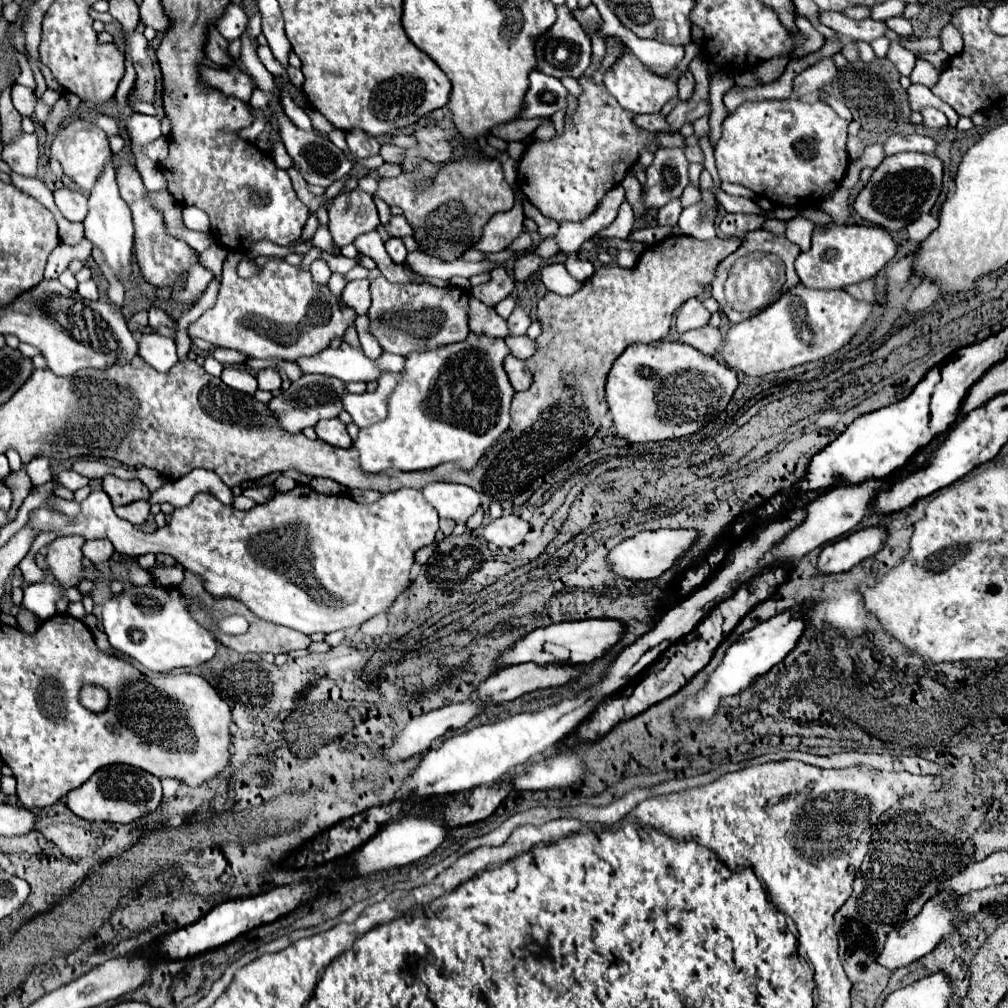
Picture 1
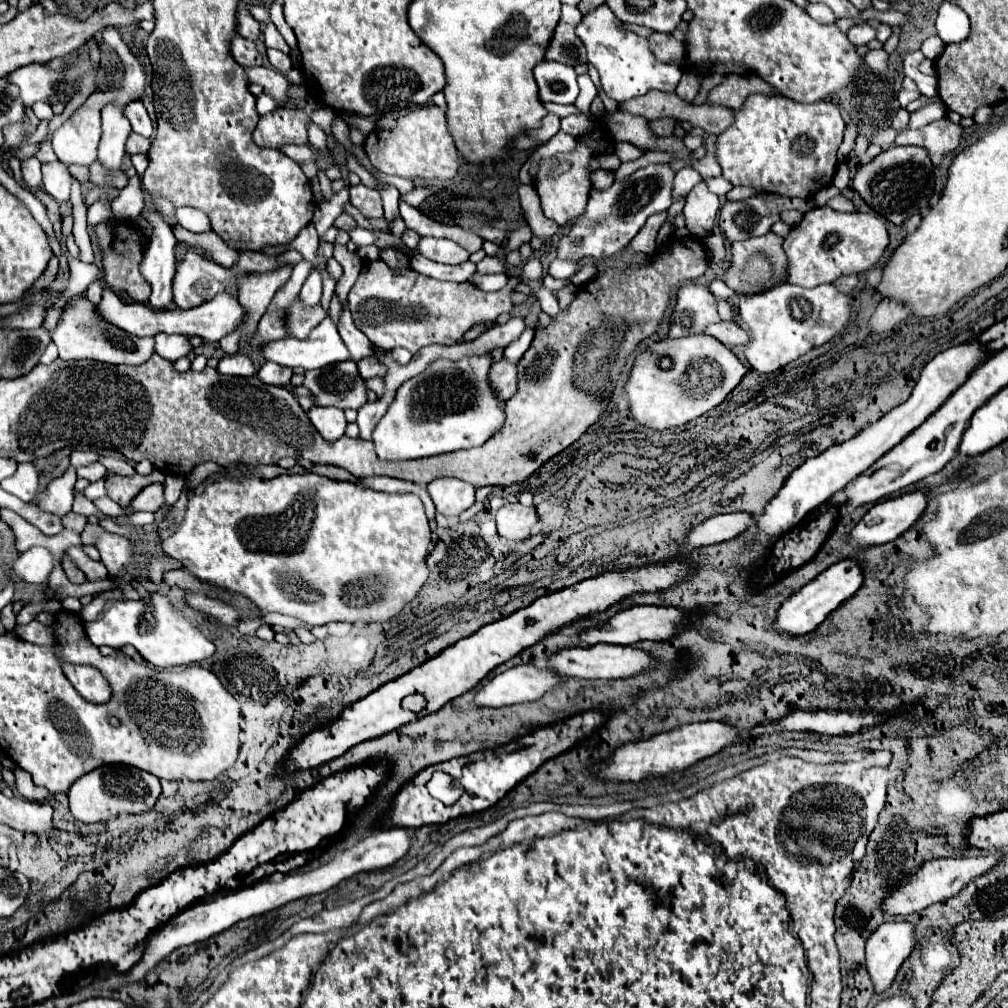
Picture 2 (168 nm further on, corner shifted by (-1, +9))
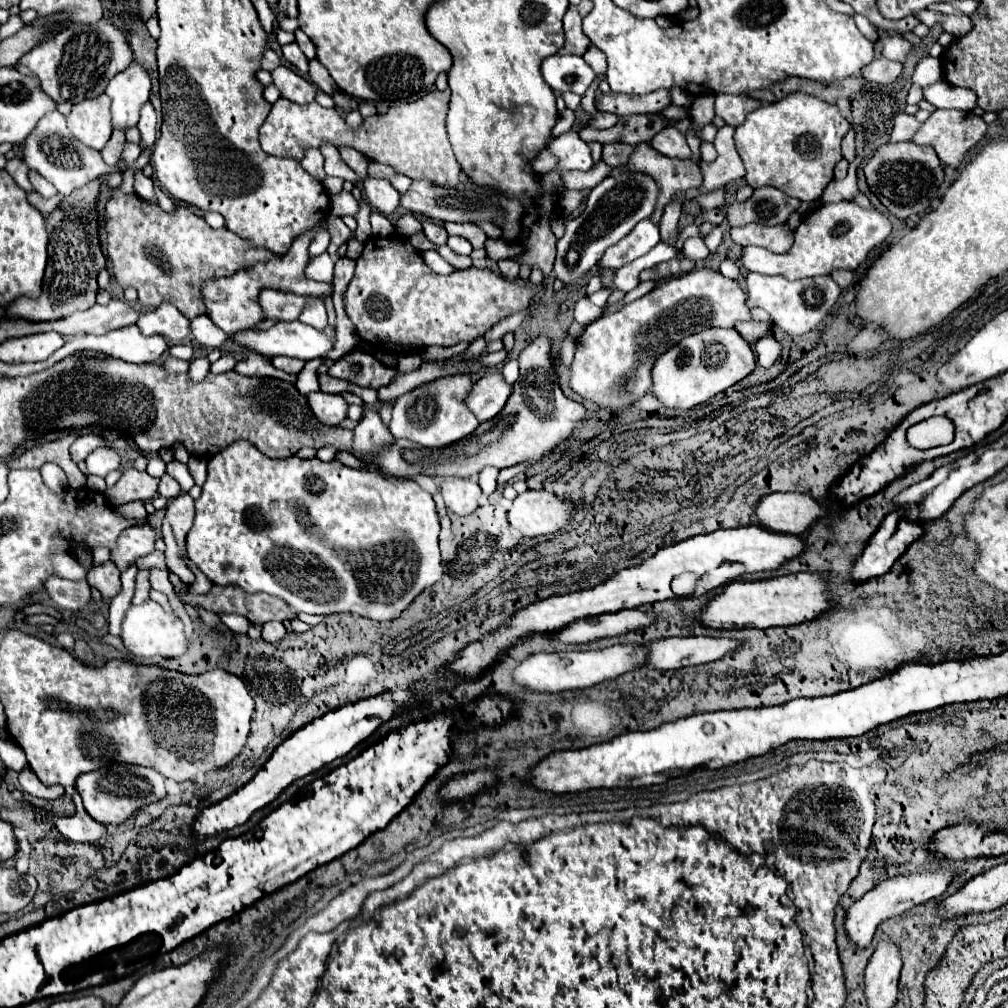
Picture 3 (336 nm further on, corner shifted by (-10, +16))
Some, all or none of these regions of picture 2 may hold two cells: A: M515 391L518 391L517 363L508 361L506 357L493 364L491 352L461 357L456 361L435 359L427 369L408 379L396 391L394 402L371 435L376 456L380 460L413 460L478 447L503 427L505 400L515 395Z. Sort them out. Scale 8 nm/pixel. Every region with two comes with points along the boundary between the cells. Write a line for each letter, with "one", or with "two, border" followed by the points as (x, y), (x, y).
A: two, border (493, 364), (489, 368), (489, 384), (500, 397), (505, 399)

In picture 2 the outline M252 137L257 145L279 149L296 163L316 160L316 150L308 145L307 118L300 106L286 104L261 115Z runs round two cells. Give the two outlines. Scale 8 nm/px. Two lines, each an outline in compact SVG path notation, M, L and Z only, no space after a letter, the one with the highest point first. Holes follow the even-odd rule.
M282 105L261 115L252 137L257 145L271 149L279 149L286 144L307 146L307 118L300 106Z
M286 144L285 146L281 146L279 151L299 164L302 164L303 162L315 162L316 160L316 150L309 145L298 146L294 144Z

